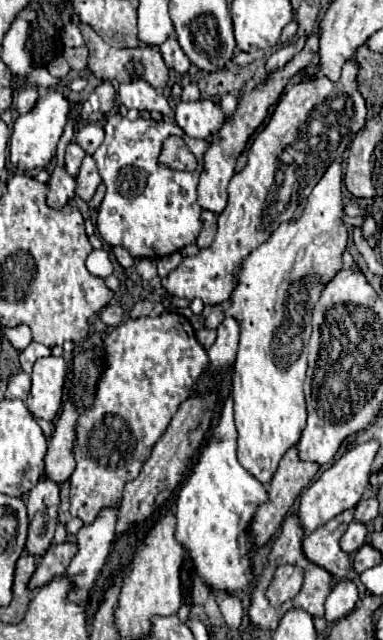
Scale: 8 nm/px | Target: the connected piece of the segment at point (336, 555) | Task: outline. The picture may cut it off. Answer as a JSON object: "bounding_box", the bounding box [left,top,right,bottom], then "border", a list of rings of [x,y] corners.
{"bounding_box":[303,510,353,578],"border":[[[345,510],[327,524],[319,526],[313,534],[305,536],[303,540],[303,554],[307,556],[307,560],[325,568],[335,578],[345,578],[351,568],[349,554],[341,552],[339,548],[339,538],[351,522],[353,522],[353,512]]]}

